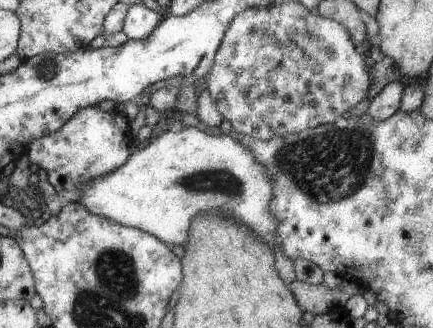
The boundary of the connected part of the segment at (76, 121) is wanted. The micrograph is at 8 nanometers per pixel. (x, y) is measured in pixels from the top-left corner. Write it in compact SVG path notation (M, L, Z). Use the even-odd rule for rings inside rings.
M96 105L77 110L63 127L45 134L31 142L31 151L27 150L28 161L42 168L47 173L47 181L64 203L76 202L79 198L79 186L85 180L93 180L109 174L131 155L129 150L131 136L127 120L115 112L99 110Z

